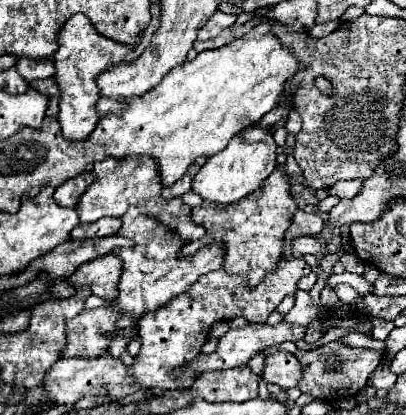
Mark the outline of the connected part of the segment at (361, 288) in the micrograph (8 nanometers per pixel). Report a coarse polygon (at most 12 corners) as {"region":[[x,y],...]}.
{"region":[[360,274],[332,275],[326,286],[352,286],[360,296],[370,292],[370,284]]}

